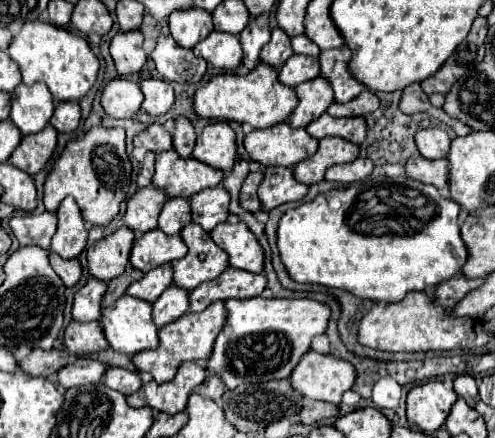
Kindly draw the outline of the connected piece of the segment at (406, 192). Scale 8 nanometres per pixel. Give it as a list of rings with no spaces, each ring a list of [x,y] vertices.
[[[402,177],[364,179],[344,189],[332,189],[310,203],[288,209],[278,223],[280,261],[296,283],[344,289],[360,299],[396,303],[410,291],[430,293],[440,281],[460,273],[468,251],[460,241],[460,205],[444,199],[436,187]]]

